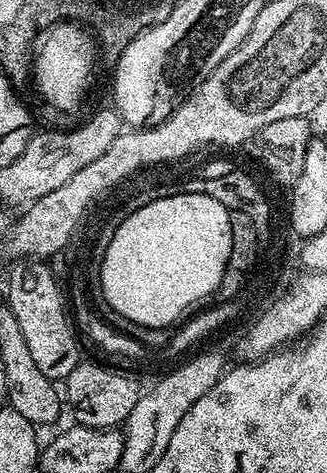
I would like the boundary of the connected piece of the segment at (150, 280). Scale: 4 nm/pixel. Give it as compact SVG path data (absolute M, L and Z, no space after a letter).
M177 195L176 198L160 198L160 203L142 207L142 212L130 216L130 220L120 222L118 236L112 237L109 253L104 254L104 262L99 272L102 293L124 318L149 328L170 328L173 320L183 319L186 304L198 304L200 293L206 293L208 286L214 285L216 270L222 269L222 260L229 259L232 250L232 224L227 210L216 199L196 195Z

